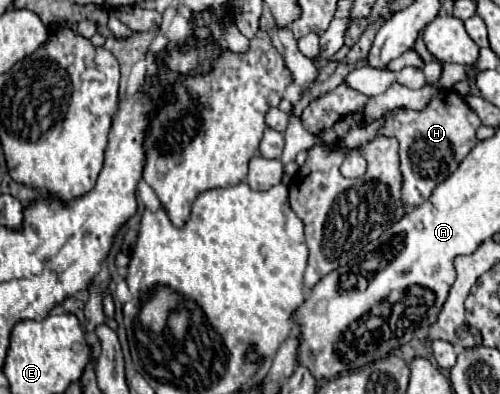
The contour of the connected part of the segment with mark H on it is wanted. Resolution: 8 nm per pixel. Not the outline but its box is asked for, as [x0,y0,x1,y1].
[379,90,479,206]

